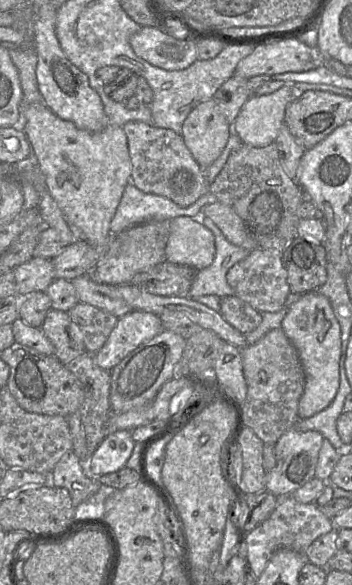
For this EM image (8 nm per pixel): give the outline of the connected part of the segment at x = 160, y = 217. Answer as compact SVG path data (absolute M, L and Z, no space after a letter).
M129 183L110 221L109 230L111 234L117 234L150 221L169 222L177 216L186 216L186 210L191 206L181 207L166 197L144 193Z

